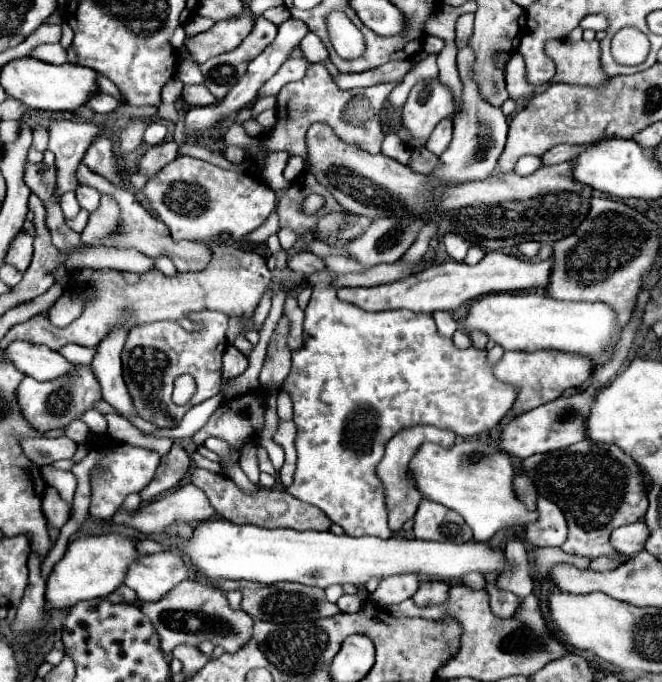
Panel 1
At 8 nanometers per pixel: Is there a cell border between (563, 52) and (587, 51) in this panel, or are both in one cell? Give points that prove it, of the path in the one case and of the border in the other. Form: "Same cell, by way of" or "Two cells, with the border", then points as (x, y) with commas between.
Same cell, by way of (575, 55)

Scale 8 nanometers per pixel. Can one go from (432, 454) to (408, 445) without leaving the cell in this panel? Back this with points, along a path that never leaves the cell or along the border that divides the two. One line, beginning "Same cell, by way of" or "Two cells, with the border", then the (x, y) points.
Two cells, with the border (413, 477), (412, 472), (409, 470), (409, 464), (422, 445), (433, 443), (443, 445), (446, 449), (449, 449), (457, 441)

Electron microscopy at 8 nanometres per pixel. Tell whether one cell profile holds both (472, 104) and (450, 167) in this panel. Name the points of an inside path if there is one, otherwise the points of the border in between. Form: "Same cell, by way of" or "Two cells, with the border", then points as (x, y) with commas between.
Same cell, by way of (467, 137)

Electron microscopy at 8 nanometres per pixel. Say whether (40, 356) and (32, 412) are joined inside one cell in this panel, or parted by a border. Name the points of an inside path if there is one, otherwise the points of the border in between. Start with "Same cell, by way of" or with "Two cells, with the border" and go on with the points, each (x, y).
Two cells, with the border (26, 375), (30, 376), (31, 378), (34, 378), (35, 380), (38, 380), (39, 382), (48, 382), (58, 380), (64, 377), (75, 376), (76, 365)

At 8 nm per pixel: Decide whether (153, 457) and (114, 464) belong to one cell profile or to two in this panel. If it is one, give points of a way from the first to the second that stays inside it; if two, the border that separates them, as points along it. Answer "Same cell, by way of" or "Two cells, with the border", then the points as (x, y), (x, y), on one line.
Same cell, by way of (133, 458)

